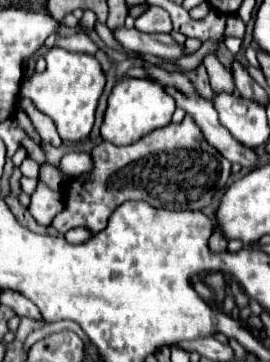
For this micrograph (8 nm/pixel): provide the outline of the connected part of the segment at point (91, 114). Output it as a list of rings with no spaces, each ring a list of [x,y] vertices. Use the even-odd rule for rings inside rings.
[[[52,47],[46,53],[46,63],[48,67],[44,73],[26,77],[22,81],[20,93],[30,97],[42,113],[52,117],[62,141],[78,143],[78,141],[88,139],[94,127],[98,99],[106,85],[106,73],[100,61],[88,53],[72,53],[62,47]]]

